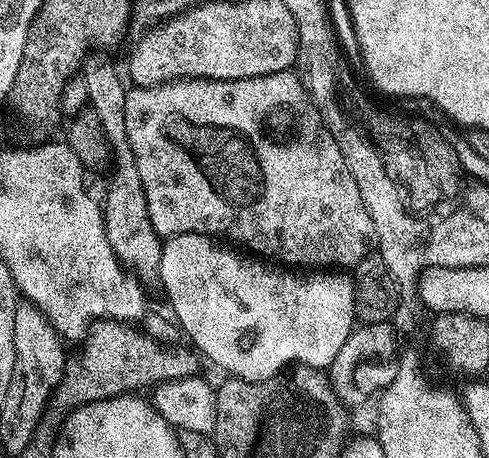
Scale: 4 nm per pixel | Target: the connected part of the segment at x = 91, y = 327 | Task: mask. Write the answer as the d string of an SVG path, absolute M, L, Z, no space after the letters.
M113 319L93 320L87 326L84 335L86 343L80 355L72 361L76 373L68 371L63 374L54 397L43 411L42 419L58 415L58 420L64 423L75 407L150 387L146 377L150 377L150 349L156 339L130 326L132 325Z

